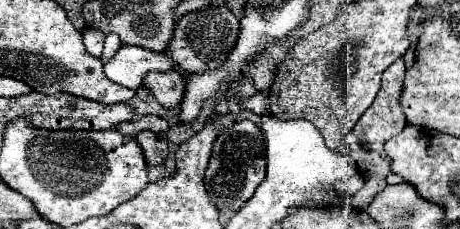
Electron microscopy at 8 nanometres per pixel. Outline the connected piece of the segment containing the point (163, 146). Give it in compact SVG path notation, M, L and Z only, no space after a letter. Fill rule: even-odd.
M140 131L136 135L136 141L144 149L148 165L160 165L160 163L164 163L166 155L168 155L168 143L162 137L158 137L152 131Z

